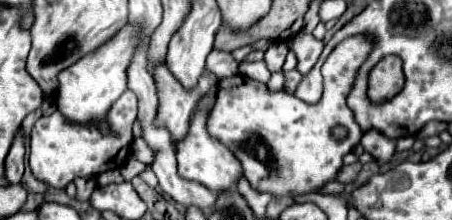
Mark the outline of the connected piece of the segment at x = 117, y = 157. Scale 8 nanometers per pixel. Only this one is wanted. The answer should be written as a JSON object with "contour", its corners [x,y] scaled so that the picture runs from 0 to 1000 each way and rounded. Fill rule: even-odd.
{"contour":[[[274,414],[265,450],[239,505],[239,550],[257,586],[261,614],[226,614],[217,586],[155,568],[124,505],[115,523],[88,532],[66,595],[66,768],[84,823],[106,832],[111,850],[142,859],[168,805],[212,805],[239,768],[265,768],[288,695],[292,650],[292,559],[301,541],[301,432],[292,414]]]}

